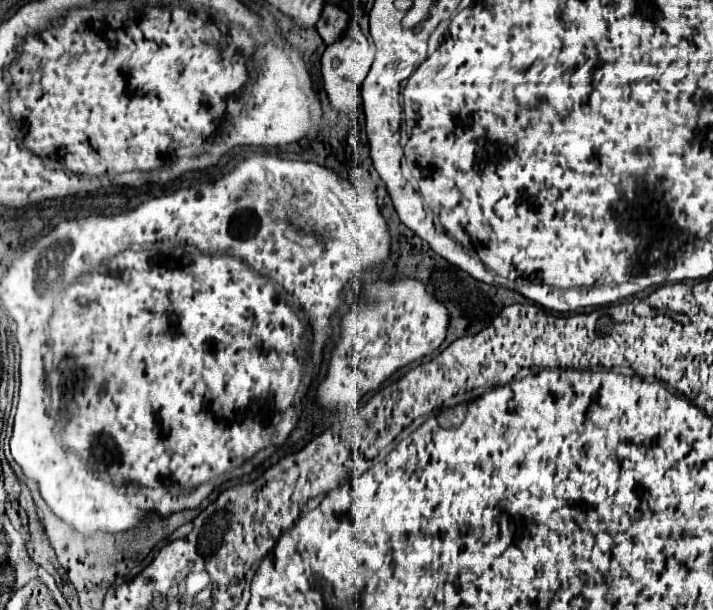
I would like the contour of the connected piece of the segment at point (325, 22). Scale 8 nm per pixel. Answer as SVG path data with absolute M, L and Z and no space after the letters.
M324 4L324 10L320 14L316 28L322 40L326 44L332 44L348 28L348 22L350 22L350 16L342 8L338 8L336 4Z

